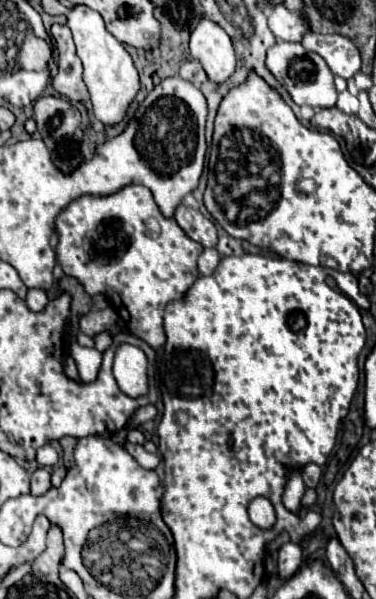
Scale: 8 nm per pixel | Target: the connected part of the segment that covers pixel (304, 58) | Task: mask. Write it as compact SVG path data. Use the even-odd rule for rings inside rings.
M278 42L268 50L266 64L270 72L282 82L282 86L288 90L292 100L302 106L308 104L312 108L330 108L336 104L336 88L334 88L334 74L326 66L326 62L318 56L308 52L302 44L298 42Z

